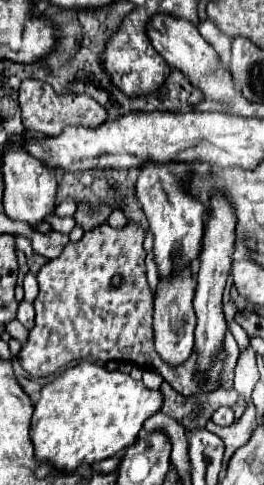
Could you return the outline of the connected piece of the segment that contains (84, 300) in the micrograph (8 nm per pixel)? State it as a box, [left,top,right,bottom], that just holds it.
[20,223,224,395]

